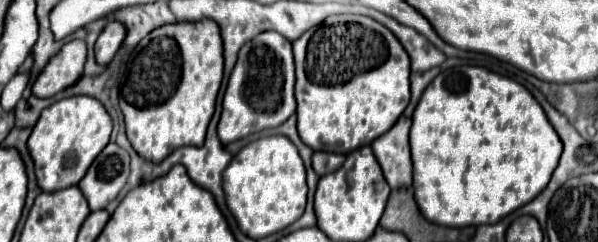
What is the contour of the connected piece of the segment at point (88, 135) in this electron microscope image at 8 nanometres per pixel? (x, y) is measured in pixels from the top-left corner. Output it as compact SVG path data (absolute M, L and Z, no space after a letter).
M68 97L44 109L28 139L28 151L34 161L34 173L40 189L52 193L70 185L78 185L96 155L108 145L110 133L110 115L106 113L104 105L94 97Z

